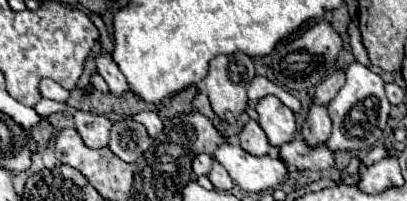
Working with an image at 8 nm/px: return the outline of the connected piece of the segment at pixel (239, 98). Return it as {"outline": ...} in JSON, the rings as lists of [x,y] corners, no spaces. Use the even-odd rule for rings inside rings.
{"outline":[[[237,53],[237,55],[219,55],[211,61],[209,73],[203,79],[205,95],[211,101],[213,111],[219,115],[219,119],[227,123],[235,123],[237,117],[247,109],[247,85],[255,77],[255,69],[251,63],[251,57]],[[229,63],[237,63],[245,67],[245,79],[241,83],[233,83],[229,77]]]}

